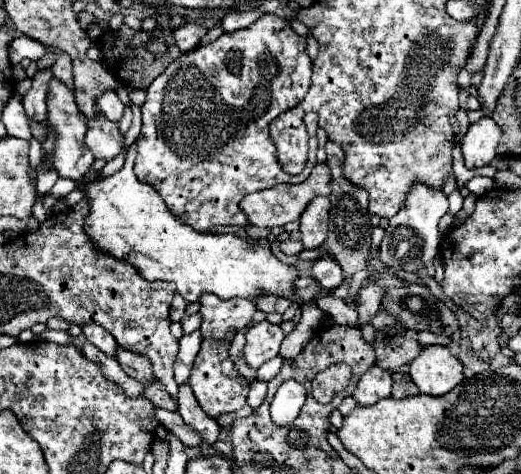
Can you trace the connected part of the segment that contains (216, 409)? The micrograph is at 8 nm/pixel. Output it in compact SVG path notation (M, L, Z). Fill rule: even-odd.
M232 333L222 339L222 341L216 341L216 339L202 339L202 347L196 355L196 361L194 361L194 367L192 367L192 375L190 375L190 387L200 403L200 407L210 415L210 417L220 417L222 413L232 413L240 407L246 405L246 397L248 397L248 389L250 389L250 383L238 373L234 361L230 359L228 355L228 349L230 349L230 341L232 341Z

